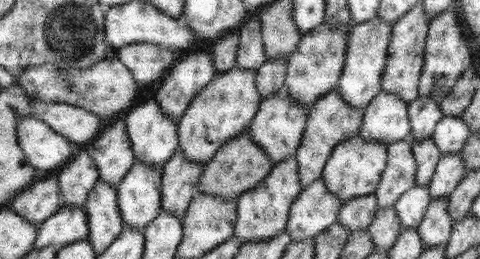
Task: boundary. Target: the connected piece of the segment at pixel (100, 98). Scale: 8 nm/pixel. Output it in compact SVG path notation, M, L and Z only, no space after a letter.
M118 59L100 61L96 65L74 71L74 73L62 72L56 68L56 64L50 63L28 66L16 78L26 90L28 97L84 108L100 116L105 123L114 115L133 107L132 103L134 103L134 97L139 88L130 71Z

